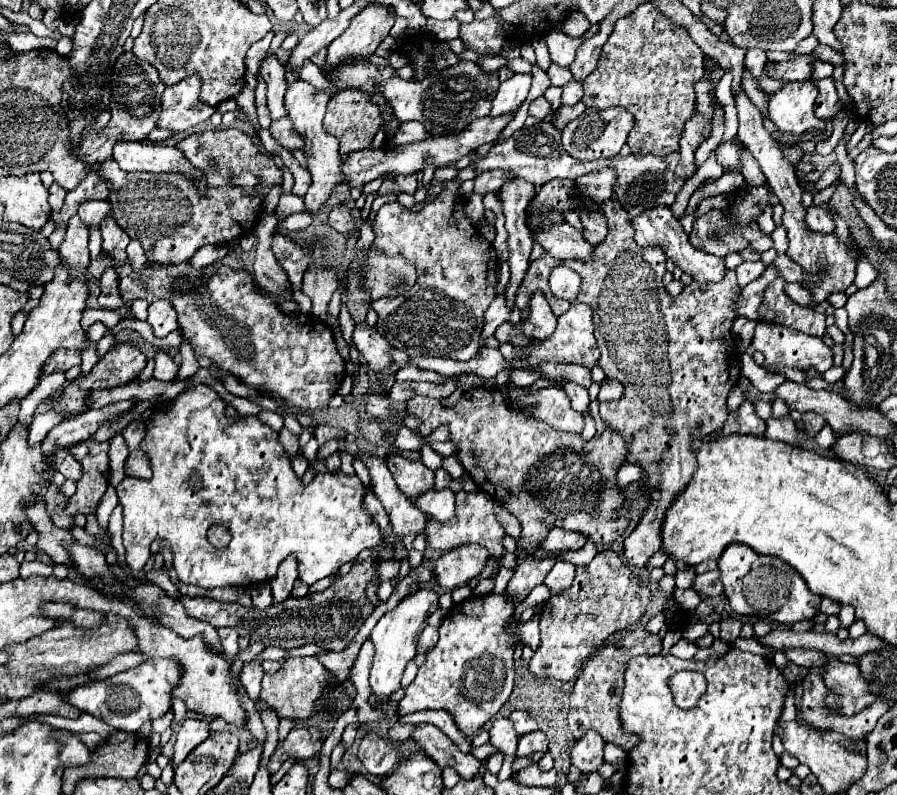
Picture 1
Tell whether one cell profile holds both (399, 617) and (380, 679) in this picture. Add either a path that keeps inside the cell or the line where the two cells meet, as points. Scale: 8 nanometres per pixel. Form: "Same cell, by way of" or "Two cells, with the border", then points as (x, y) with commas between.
Same cell, by way of (391, 648)

